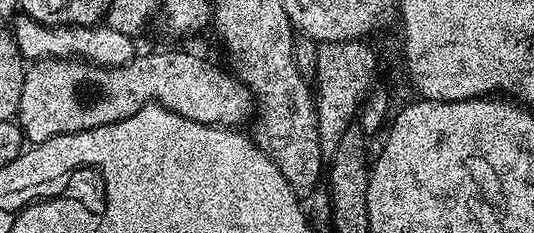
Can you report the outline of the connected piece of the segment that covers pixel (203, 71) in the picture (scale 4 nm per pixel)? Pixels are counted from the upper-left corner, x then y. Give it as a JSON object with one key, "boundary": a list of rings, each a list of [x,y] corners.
{"boundary":[[[171,50],[168,54],[140,53],[123,66],[100,66],[82,58],[40,58],[26,67],[27,75],[21,88],[21,104],[17,123],[23,130],[28,143],[44,142],[58,134],[72,134],[82,130],[101,128],[117,120],[133,116],[141,108],[154,105],[177,112],[185,120],[210,126],[242,127],[242,122],[254,115],[257,107],[250,86],[236,78],[230,69],[222,70],[195,54],[186,54],[183,50]]]}

